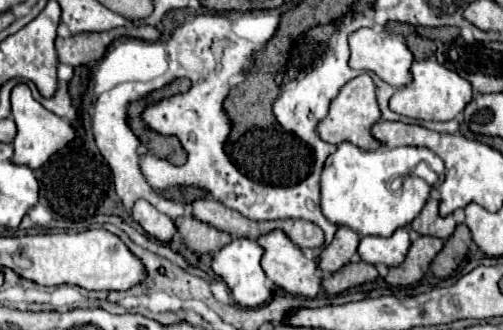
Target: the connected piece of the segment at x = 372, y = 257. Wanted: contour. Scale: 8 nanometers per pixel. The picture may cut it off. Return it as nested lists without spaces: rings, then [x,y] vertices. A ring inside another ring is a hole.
[[[399,228],[393,236],[365,236],[359,244],[359,258],[369,264],[385,264],[385,266],[399,266],[409,252],[411,240],[405,228]]]

